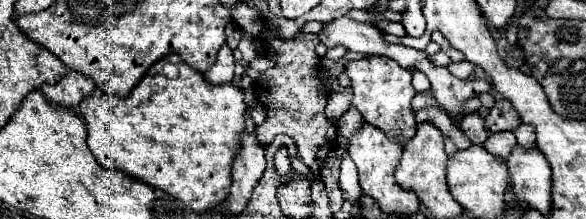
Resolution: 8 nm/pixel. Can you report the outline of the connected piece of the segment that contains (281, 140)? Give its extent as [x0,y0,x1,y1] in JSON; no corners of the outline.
[265,134,294,169]

